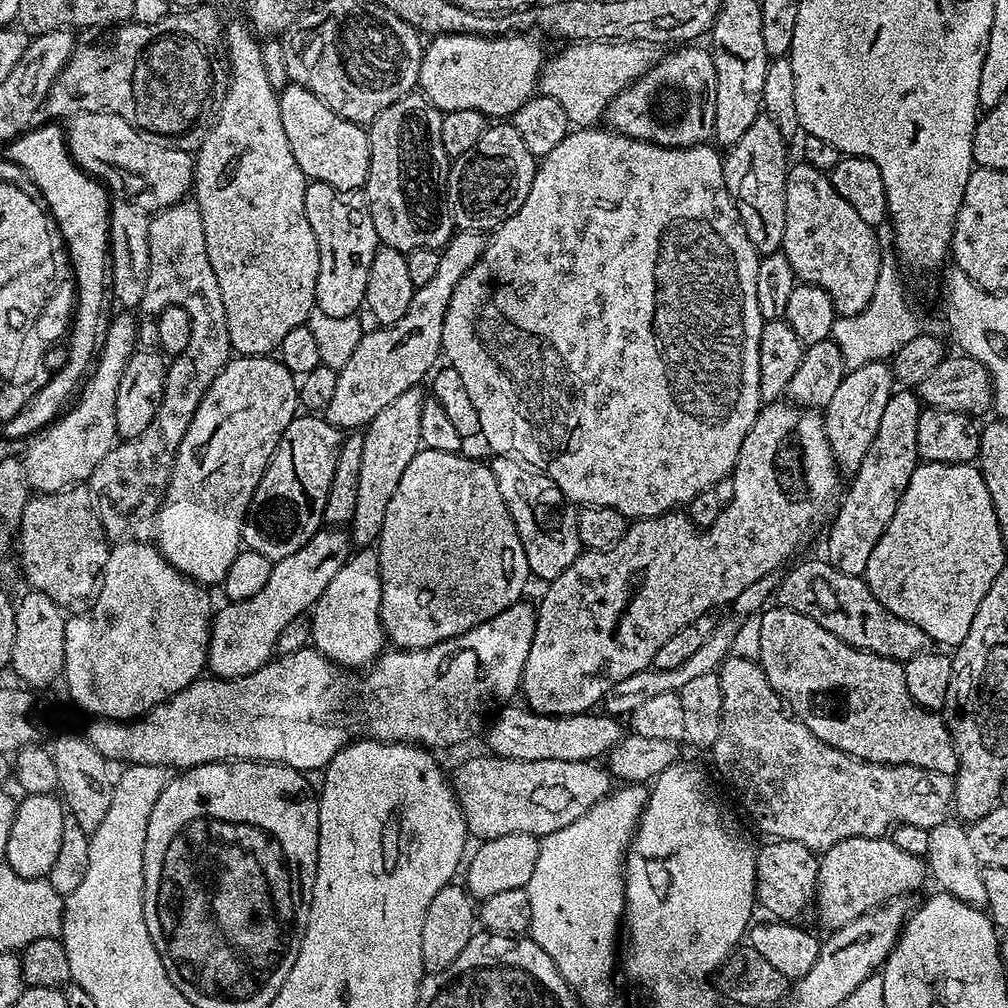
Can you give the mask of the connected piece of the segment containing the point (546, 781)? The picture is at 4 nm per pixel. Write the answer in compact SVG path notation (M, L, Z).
M495 754L483 755L470 757L450 776L469 833L480 842L502 838L502 834L530 834L537 838L554 834L554 830L578 822L586 810L614 788L614 777L607 767L590 760L518 762Z

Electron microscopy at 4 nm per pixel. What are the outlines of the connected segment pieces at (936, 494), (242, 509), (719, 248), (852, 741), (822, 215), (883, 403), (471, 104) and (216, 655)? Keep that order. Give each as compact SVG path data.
M920 462L917 463L914 474L910 474L910 482L906 486L906 490L900 495L900 501L894 510L894 518L890 518L890 526L886 526L882 538L878 538L878 546L874 546L874 550L870 550L870 562L866 562L866 570L862 578L867 582L868 589L874 594L874 598L878 598L878 602L882 602L882 606L886 606L886 610L890 610L890 614L898 614L898 618L906 618L906 622L914 622L914 626L918 626L918 630L922 630L928 635L929 641L936 643L937 640L940 644L955 646L962 642L962 638L966 638L966 634L970 634L970 622L974 622L974 614L978 614L978 606L990 590L990 582L994 582L994 578L998 578L998 574L1006 567L1004 557L1006 557L1006 551L1003 548L1002 534L999 533L994 503L991 502L986 482L983 481L983 475L977 465L975 463L930 462L926 464Z
M233 355L228 364L210 382L190 427L178 446L168 489L156 515L154 543L160 549L167 564L172 565L181 576L205 586L223 585L226 570L242 551L244 519L254 490L262 482L262 474L272 461L274 450L286 434L286 426L298 414L298 380L275 355L241 356Z
M604 126L569 131L568 136L562 138L562 142L558 142L558 146L554 146L554 150L550 150L550 154L546 154L537 163L534 182L530 186L530 194L526 194L526 202L522 202L522 206L518 206L515 214L502 221L499 228L491 233L478 263L454 288L450 306L444 315L442 356L447 367L458 370L462 382L466 385L466 391L469 392L474 407L478 410L480 436L488 443L489 453L497 456L513 456L515 460L529 464L531 468L539 468L556 483L565 501L573 500L576 506L613 508L632 522L642 520L645 516L661 516L673 510L683 509L695 496L702 494L702 490L714 486L714 482L722 478L733 475L738 450L742 450L742 442L746 442L746 434L750 431L750 426L754 426L754 418L758 418L762 407L759 396L759 339L765 323L758 308L757 295L758 268L762 256L747 237L746 226L743 225L735 202L728 193L726 180L723 178L723 164L721 153L708 144L696 144L693 148L663 148L657 144L647 144L645 140L635 140L620 132L613 132Z
M772 606L761 611L759 617L762 622L762 650L758 661L760 668L772 689L780 688L779 695L788 692L785 705L815 737L871 764L918 766L922 770L934 770L938 774L955 777L958 758L948 725L943 715L929 712L912 701L906 690L901 661L851 648L846 642L834 638L830 630L822 630L814 618L806 618L806 614L798 614L789 608Z
M803 162L793 163L789 167L785 184L786 224L782 251L789 259L797 281L826 290L839 315L858 315L866 310L870 298L874 298L874 286L878 286L882 251L880 252L880 244L876 241L877 229L862 222L858 210L854 210L854 206L850 206L850 202L846 202L846 198L838 194L838 190L834 190L831 175L827 172Z
M875 360L866 366L845 371L834 398L830 398L830 402L823 409L826 438L830 442L836 466L845 477L855 476L858 466L862 466L862 458L866 458L866 450L870 450L874 434L878 434L882 413L885 412L893 391L891 367L883 360Z
M463 32L457 36L433 36L427 41L420 57L420 79L418 81L419 91L441 112L453 112L454 110L478 110L483 116L489 118L510 118L537 91L540 83L540 73L544 70L546 55L544 48L535 40L537 37L532 34L497 34L494 36L469 36Z
M321 530L312 535L302 550L294 550L294 554L275 561L270 582L266 582L254 598L225 603L225 608L213 615L207 671L213 677L233 680L254 674L263 664L267 664L273 659L278 634L282 634L286 622L305 615L315 605L322 590L330 586L330 578L338 574L349 555L350 536L347 531Z

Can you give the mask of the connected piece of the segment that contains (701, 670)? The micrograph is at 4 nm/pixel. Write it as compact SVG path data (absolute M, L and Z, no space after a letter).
M735 623L720 624L712 633L709 631L705 635L702 646L698 646L698 651L686 662L682 662L682 666L674 666L674 670L658 670L653 667L643 668L638 674L630 674L630 678L622 678L622 682L618 682L618 686L614 686L604 695L603 711L607 715L617 718L628 718L631 717L634 710L638 710L638 706L644 705L649 698L655 698L658 694L670 694L671 692L679 694L682 686L686 686L686 682L691 682L693 678L699 678L701 674L710 674L719 669L720 663L732 651L732 639L735 633Z

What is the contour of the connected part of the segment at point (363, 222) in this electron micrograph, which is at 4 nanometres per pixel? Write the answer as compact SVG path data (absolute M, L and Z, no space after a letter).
M317 180L311 181L306 186L306 218L310 221L310 230L314 230L314 234L318 238L318 258L320 259L320 265L318 266L318 282L316 283L316 308L322 314L330 314L333 318L346 318L347 316L357 315L364 304L366 278L370 278L370 262L374 262L376 249L381 247L378 234L374 230L374 218L370 218L370 210L368 209L365 197L359 191L340 192L337 188L329 184L323 184Z

